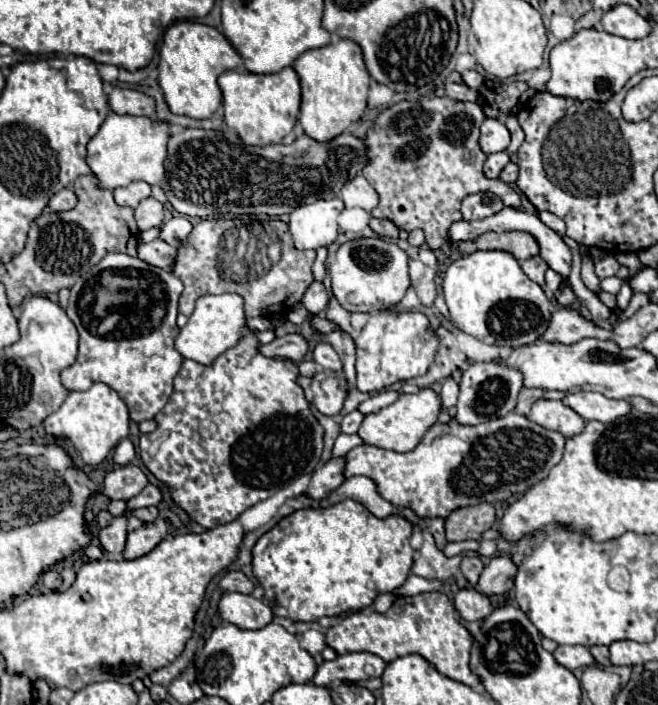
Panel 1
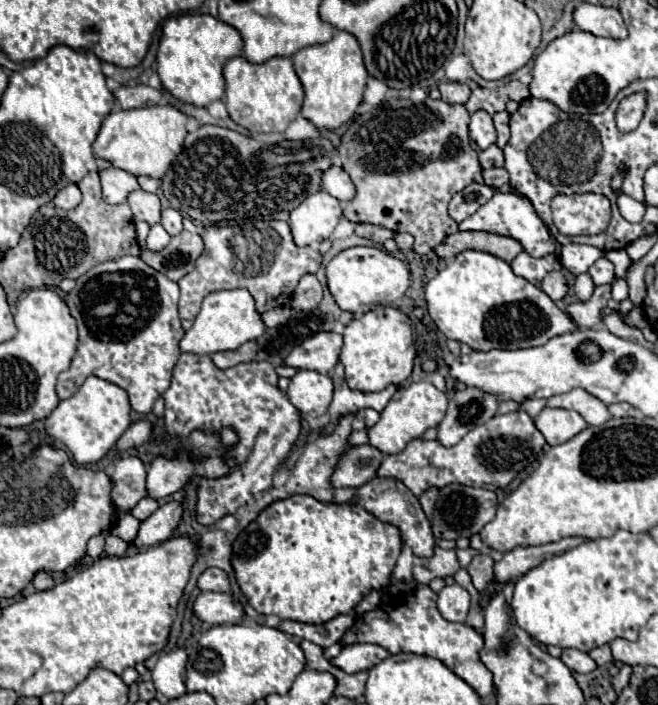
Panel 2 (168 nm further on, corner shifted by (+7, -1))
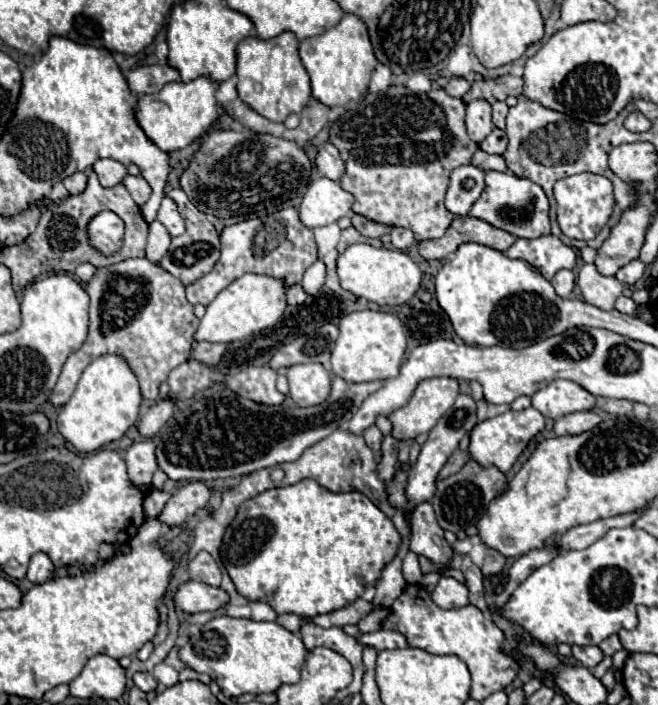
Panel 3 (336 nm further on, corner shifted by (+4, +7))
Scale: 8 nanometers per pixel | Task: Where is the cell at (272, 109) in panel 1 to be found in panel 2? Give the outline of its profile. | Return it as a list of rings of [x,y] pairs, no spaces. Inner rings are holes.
[[[235,56],[225,64],[223,74],[227,82],[227,112],[251,134],[285,132],[285,128],[297,118],[303,104],[303,86],[293,70],[291,58],[275,56],[263,64],[253,64],[243,56]]]

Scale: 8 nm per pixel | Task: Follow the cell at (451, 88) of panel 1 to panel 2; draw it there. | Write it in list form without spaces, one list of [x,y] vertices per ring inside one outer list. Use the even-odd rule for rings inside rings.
[[[441,82],[439,92],[441,92],[441,100],[449,104],[465,104],[471,94],[469,86],[459,84],[459,82]]]

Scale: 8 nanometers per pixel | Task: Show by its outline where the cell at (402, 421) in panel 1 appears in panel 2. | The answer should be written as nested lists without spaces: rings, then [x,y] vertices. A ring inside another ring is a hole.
[[[421,380],[409,384],[407,388],[399,388],[387,404],[387,408],[381,412],[379,422],[373,428],[369,428],[369,444],[379,448],[383,454],[399,454],[411,440],[421,438],[427,428],[435,428],[443,420],[445,410],[447,396],[445,392],[437,390],[431,382]]]

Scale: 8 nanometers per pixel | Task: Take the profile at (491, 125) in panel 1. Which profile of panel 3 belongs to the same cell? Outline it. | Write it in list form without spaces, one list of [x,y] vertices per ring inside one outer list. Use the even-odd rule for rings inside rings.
[[[474,100],[466,106],[466,130],[474,142],[482,142],[494,124],[490,120],[490,104],[486,100]]]

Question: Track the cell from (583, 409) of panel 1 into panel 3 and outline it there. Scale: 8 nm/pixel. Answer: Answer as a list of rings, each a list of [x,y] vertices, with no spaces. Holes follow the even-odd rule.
[[[554,380],[532,396],[532,406],[546,418],[560,418],[578,410],[594,410],[596,396],[572,380]]]

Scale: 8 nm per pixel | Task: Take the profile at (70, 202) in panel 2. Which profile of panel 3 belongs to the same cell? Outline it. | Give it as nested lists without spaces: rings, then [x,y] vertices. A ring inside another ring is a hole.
[[[76,172],[72,176],[68,176],[64,180],[64,186],[70,194],[80,194],[84,188],[86,188],[86,174],[84,172]]]

